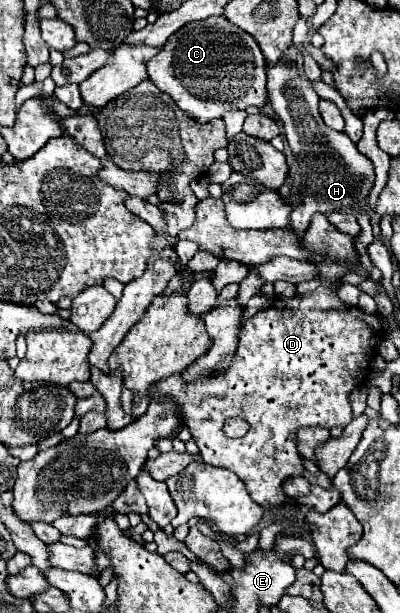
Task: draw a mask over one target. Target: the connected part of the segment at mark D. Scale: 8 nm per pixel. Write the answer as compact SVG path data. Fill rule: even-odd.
M315 214L303 236L303 246L321 254L329 254L329 262L317 264L319 276L315 280L297 284L295 298L277 298L275 306L259 310L255 316L243 322L239 334L239 348L227 370L217 372L209 378L199 378L197 382L183 382L181 374L175 374L173 378L165 378L165 382L153 386L153 400L171 400L179 406L179 416L183 424L189 428L195 444L199 446L201 460L205 464L221 466L235 472L247 486L251 498L267 512L271 512L277 522L289 518L289 504L285 504L287 496L283 492L283 482L291 476L301 476L305 472L305 468L301 466L303 458L299 456L295 446L297 428L345 428L353 420L349 394L367 378L377 336L381 336L383 330L383 320L379 316L371 316L359 308L345 306L337 298L337 290L333 288L335 282L351 270L349 260L357 256L353 248L355 240L357 238L351 238L349 234L335 230L327 222L325 214ZM231 416L249 422L249 432L243 438L231 440L223 434L223 424Z

